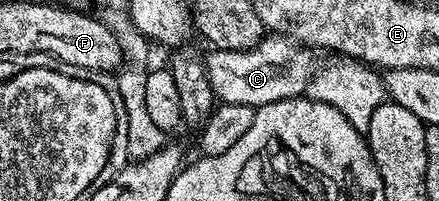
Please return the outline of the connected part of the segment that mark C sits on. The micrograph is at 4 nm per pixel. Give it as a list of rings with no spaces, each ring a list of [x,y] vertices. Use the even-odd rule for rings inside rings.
[[[274,34],[264,35],[257,46],[245,50],[215,48],[205,56],[209,86],[215,91],[216,101],[254,109],[269,102],[293,100],[304,95],[311,83],[313,67],[310,55],[312,53],[304,45]]]

